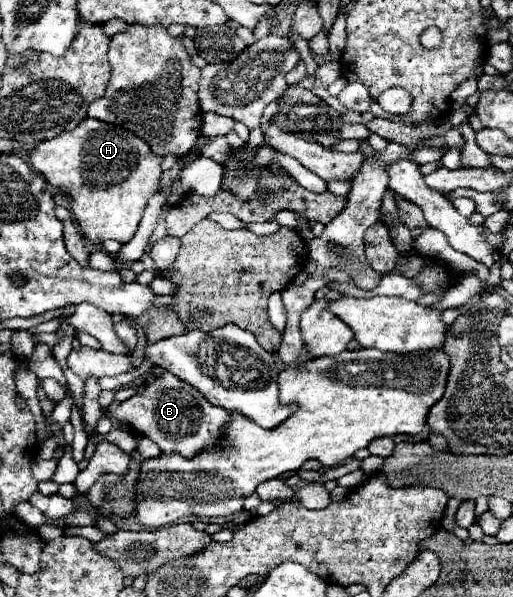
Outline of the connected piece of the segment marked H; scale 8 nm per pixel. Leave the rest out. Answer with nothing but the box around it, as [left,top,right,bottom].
[30,119,162,245]

